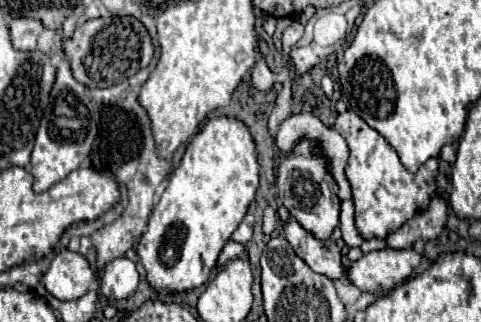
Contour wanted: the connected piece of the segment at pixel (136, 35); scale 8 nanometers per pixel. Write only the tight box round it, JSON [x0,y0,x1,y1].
[63,16,153,88]

